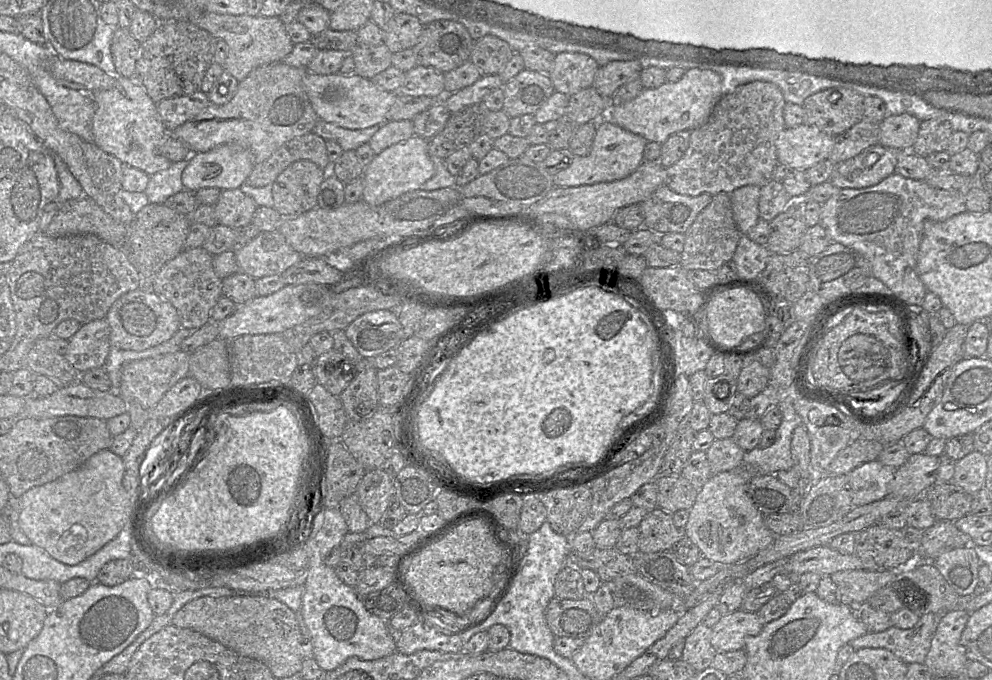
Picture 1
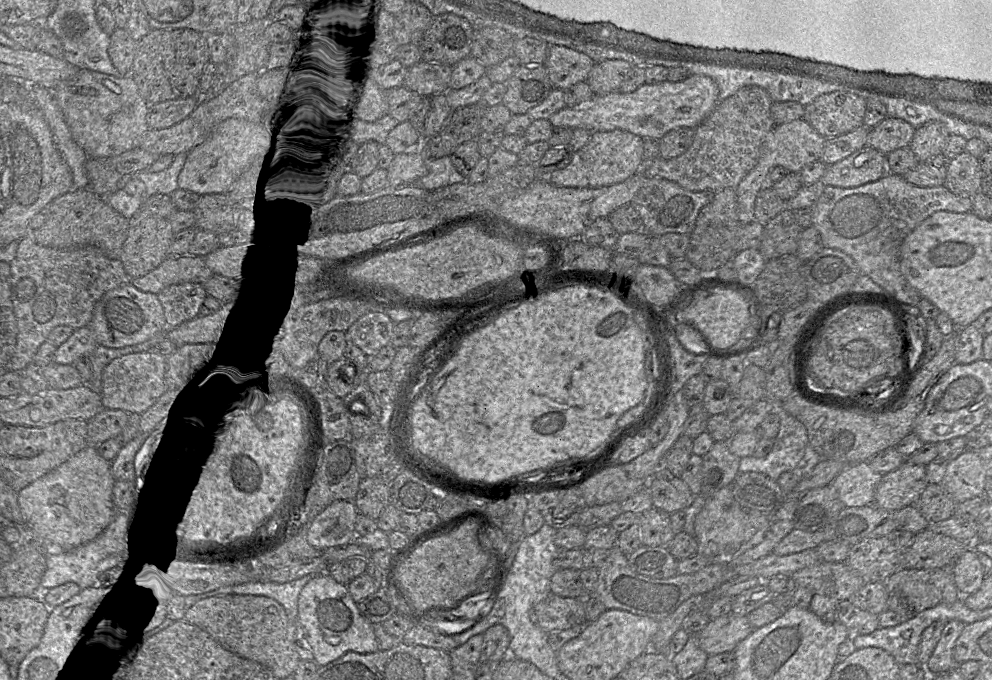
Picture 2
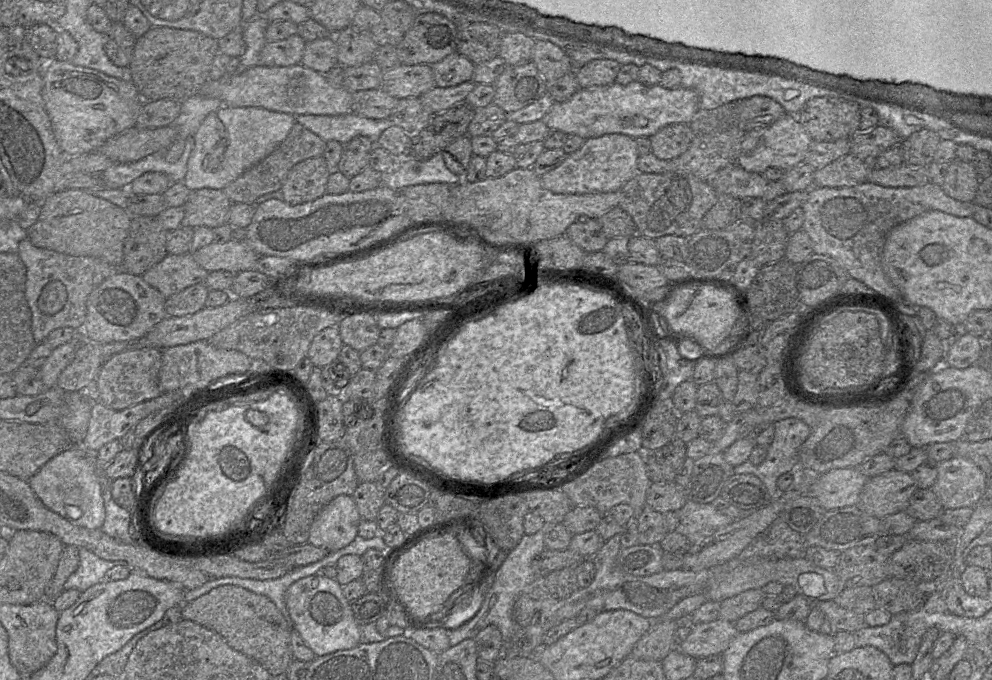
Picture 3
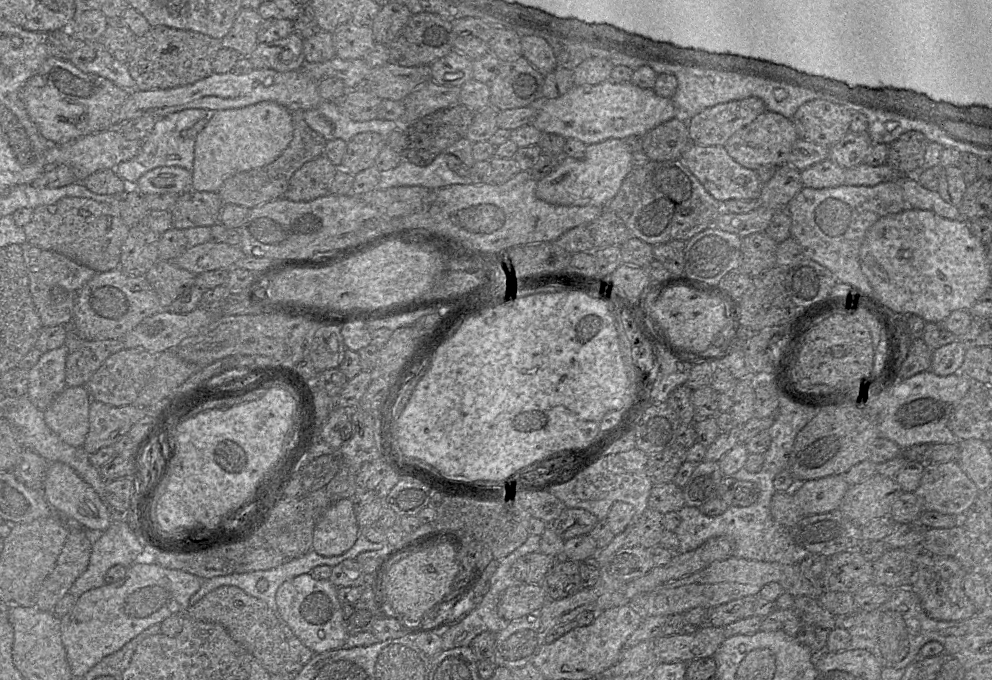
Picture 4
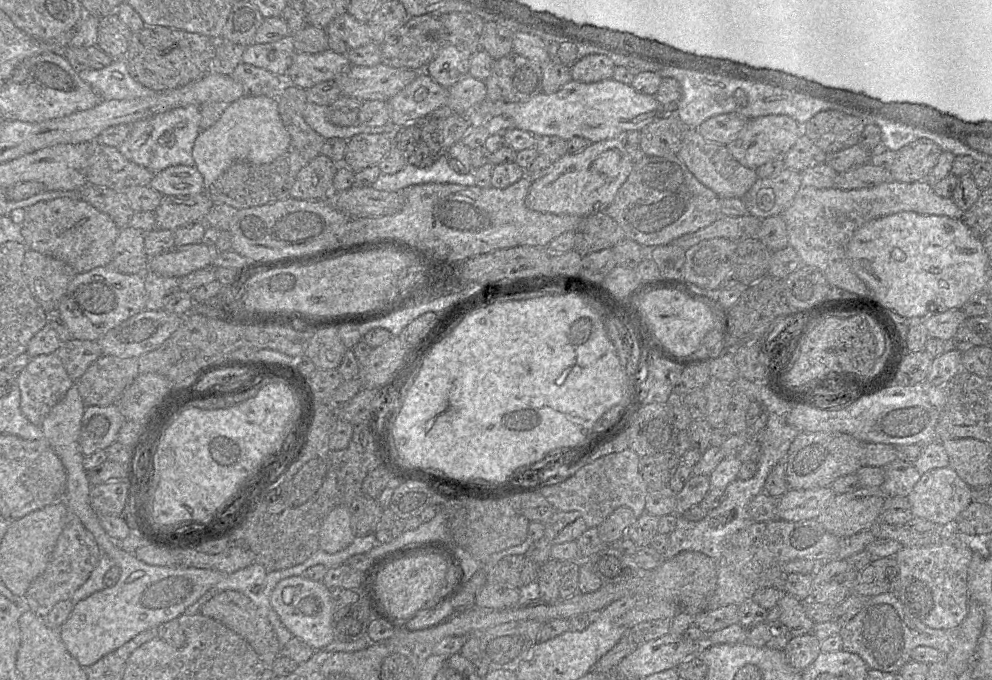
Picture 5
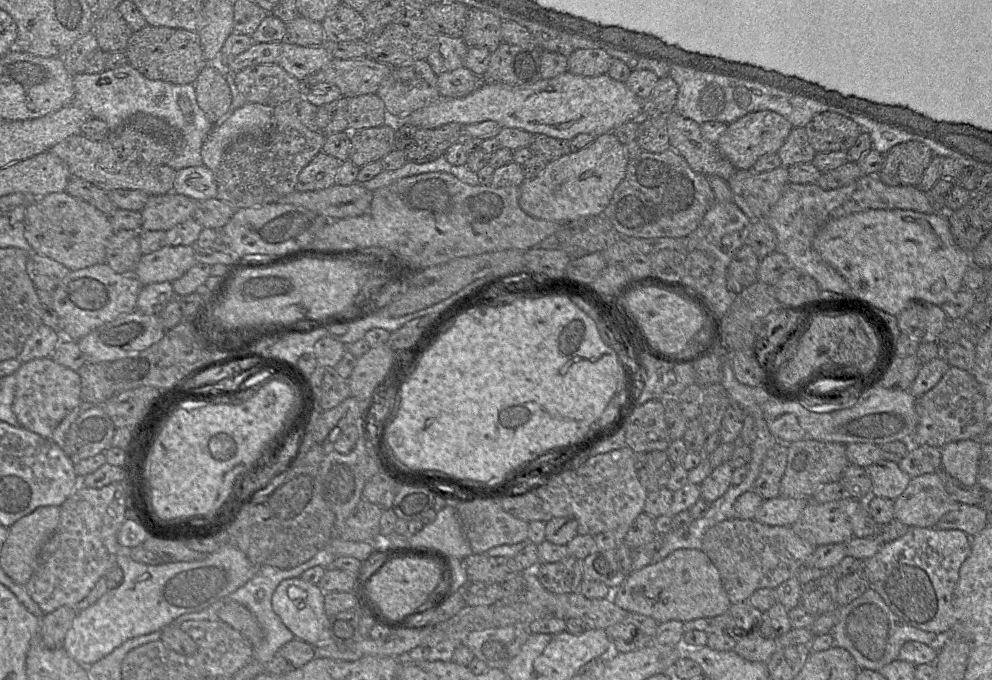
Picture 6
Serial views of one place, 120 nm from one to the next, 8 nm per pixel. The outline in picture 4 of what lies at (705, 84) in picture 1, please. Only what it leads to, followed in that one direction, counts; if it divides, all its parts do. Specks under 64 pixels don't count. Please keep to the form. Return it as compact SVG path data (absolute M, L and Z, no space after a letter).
M610 79L597 85L574 85L562 96L544 99L536 105L537 115L532 125L543 133L575 138L586 145L611 138L645 136L658 125L678 116L673 100L659 96L654 89L641 88L632 82L616 83Z

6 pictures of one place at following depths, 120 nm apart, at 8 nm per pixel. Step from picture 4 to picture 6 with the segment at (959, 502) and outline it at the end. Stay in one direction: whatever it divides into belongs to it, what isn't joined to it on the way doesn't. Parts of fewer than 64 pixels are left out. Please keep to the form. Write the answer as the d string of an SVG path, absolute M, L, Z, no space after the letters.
M938 472L927 473L912 478L904 492L894 500L894 517L908 527L932 528L955 504Z

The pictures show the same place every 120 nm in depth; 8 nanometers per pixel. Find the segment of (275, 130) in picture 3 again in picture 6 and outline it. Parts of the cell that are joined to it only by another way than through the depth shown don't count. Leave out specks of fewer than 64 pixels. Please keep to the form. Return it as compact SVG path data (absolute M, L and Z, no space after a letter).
M246 103L220 125L215 125L201 147L203 166L215 172L228 146L241 136L262 136L272 124L273 108L256 103Z

